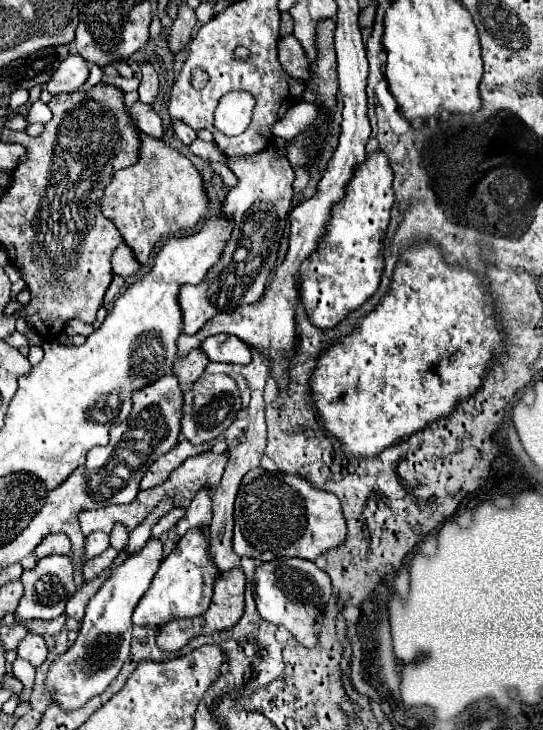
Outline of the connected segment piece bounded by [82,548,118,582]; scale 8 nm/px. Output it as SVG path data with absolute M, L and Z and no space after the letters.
M108 548L108 550L102 552L100 556L88 560L88 562L84 564L84 568L82 568L82 572L84 572L84 582L92 582L92 580L98 578L104 570L108 570L116 556L118 556L118 552L116 552L114 548Z

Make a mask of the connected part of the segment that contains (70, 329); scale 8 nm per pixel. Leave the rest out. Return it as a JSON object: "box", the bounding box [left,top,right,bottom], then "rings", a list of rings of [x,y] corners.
{"box":[64,320,94,336],"rings":[[[72,320],[72,322],[68,322],[66,328],[64,328],[64,334],[66,334],[66,336],[76,336],[76,334],[88,336],[90,332],[94,332],[94,326],[88,326],[88,324],[80,322],[80,320]]]}

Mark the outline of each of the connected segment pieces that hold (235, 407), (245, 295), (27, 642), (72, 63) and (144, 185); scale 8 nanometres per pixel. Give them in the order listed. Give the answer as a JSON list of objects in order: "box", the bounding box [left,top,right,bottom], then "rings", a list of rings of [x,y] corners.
[{"box":[180,374,240,444],"rings":[[[202,374],[192,390],[182,394],[184,408],[180,420],[182,436],[192,444],[204,444],[208,440],[218,438],[234,420],[240,410],[240,392],[236,382],[226,374]]]},{"box":[178,148,294,334],"rings":[[[266,148],[264,152],[244,158],[228,158],[228,166],[238,176],[238,184],[228,192],[222,206],[222,214],[234,222],[232,234],[220,260],[208,270],[206,280],[198,286],[184,284],[178,292],[184,334],[196,334],[212,316],[230,314],[236,308],[254,304],[262,298],[266,280],[276,264],[280,238],[294,196],[294,170],[274,148]]]},{"box":[16,634,48,668],"rings":[[[28,634],[28,636],[20,642],[20,646],[18,646],[16,652],[18,652],[20,658],[32,662],[36,668],[46,660],[46,654],[48,654],[46,644],[44,644],[44,638],[38,636],[38,634]]]},{"box":[46,52,90,94],"rings":[[[72,52],[54,72],[52,80],[46,84],[46,90],[50,94],[60,94],[60,92],[76,92],[80,86],[88,80],[90,74],[90,64],[82,60],[76,52]]]},{"box":[100,132,210,264],"rings":[[[138,132],[138,138],[138,162],[114,174],[114,180],[104,190],[100,206],[102,214],[112,220],[124,242],[132,248],[136,260],[140,264],[148,264],[152,250],[162,238],[170,238],[180,230],[194,228],[200,220],[204,220],[210,200],[204,190],[204,178],[184,154],[170,148],[164,140],[152,138],[144,132]]]}]

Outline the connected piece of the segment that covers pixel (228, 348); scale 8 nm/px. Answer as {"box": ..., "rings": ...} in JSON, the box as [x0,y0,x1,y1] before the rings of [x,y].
{"box":[200,334,250,366],"rings":[[[230,334],[210,336],[202,340],[200,350],[206,354],[210,362],[230,362],[240,366],[250,362],[250,346]]]}

